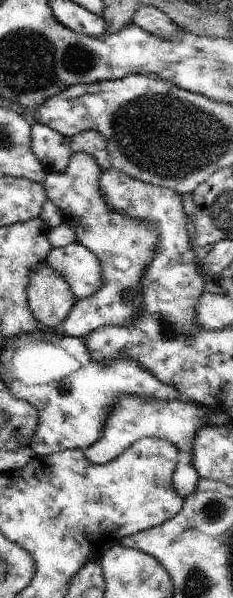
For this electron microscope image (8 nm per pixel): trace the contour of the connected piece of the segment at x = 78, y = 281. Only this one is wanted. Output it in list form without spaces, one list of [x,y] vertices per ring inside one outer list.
[[[77,241],[66,247],[53,247],[45,257],[46,267],[58,271],[76,300],[92,297],[104,285],[102,263]]]

